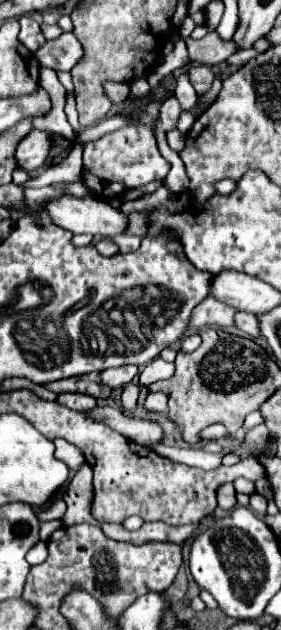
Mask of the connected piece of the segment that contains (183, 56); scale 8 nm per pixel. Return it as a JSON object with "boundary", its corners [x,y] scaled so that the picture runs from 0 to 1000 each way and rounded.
{"boundary":[[[651,63],[619,65],[619,78],[591,89],[580,105],[555,108],[552,116],[534,116],[527,124],[534,137],[541,140],[562,137],[591,119],[601,119],[623,110],[655,106],[669,100],[680,100],[680,97],[665,86],[658,67]]]}

